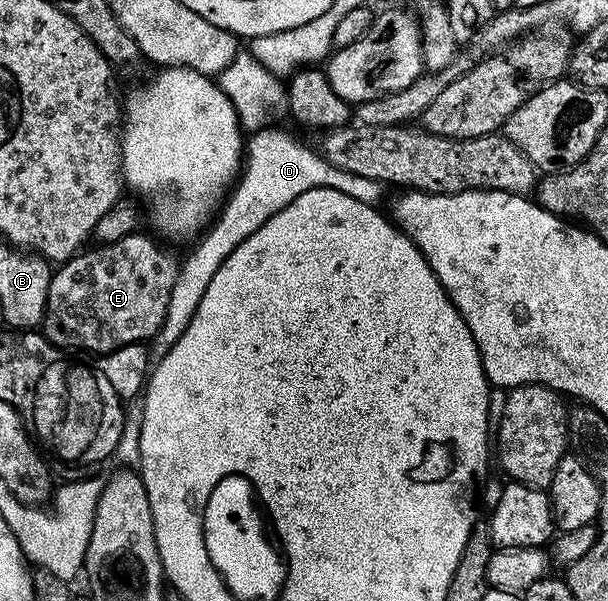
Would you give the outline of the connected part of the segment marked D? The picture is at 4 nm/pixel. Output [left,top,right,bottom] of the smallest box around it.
[147,124,383,365]

